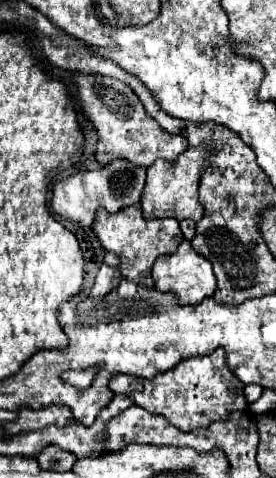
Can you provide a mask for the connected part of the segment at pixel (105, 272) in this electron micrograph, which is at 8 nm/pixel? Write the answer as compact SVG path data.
M102 264L88 298L104 298L112 288L116 288L116 284L120 284L120 280L122 280L122 276L120 276L118 268L110 268L110 266Z

